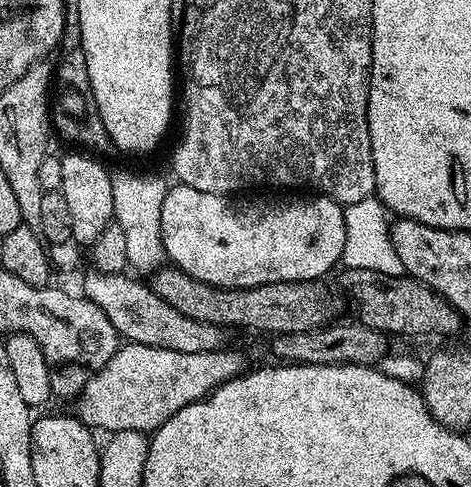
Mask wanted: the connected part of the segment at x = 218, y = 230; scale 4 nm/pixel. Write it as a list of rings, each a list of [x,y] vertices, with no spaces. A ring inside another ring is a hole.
[[[181,184],[169,187],[162,201],[162,215],[160,216],[160,228],[162,229],[162,246],[166,249],[166,258],[177,269],[182,270],[189,278],[195,278],[209,286],[218,286],[221,290],[247,290],[264,284],[276,284],[277,282],[313,282],[325,279],[326,273],[334,265],[342,262],[345,242],[345,212],[341,202],[334,202],[325,196],[298,196],[302,198],[278,198],[275,202],[234,202],[233,197],[225,194],[213,194],[212,192],[200,192],[200,188],[188,188]]]

